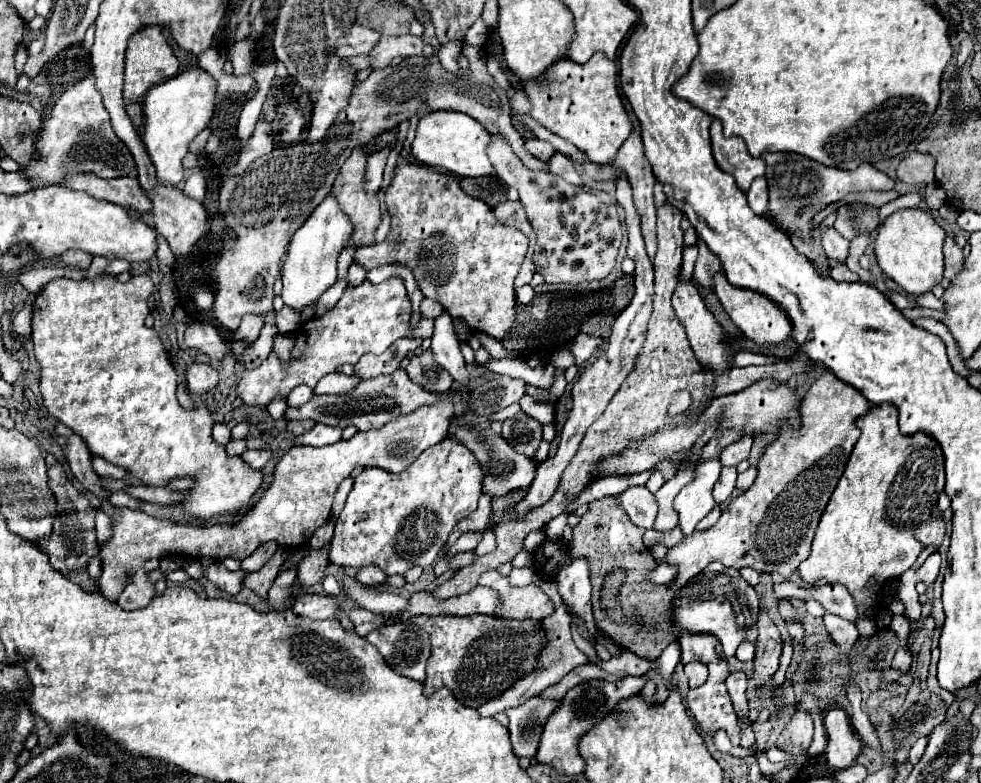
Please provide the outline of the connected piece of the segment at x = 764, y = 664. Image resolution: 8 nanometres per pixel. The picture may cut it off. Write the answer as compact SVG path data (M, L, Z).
M760 609L758 619L758 645L756 645L756 657L754 657L754 679L756 687L764 687L766 681L778 671L778 661L782 655L782 637L768 615L766 609Z

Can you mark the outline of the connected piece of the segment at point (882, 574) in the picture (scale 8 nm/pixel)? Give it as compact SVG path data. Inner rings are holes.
M884 403L872 407L856 421L856 425L862 435L856 441L844 475L840 477L820 517L810 557L800 563L798 573L802 583L810 587L814 587L822 579L828 585L844 585L854 597L858 615L872 619L878 609L878 587L890 577L900 577L906 569L914 565L918 555L924 551L924 545L914 537L914 529L922 525L922 521L930 519L930 513L934 513L938 497L944 491L944 457L932 437L924 433L902 435L898 431L898 411L894 405ZM872 579L876 579L876 585L870 585Z

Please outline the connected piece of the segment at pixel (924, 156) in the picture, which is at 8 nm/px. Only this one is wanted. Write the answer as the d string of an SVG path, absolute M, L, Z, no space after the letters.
M910 153L898 165L898 179L904 183L932 183L934 157L928 153Z

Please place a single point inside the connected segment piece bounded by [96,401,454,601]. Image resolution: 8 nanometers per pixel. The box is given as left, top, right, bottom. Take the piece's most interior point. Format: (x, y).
(299, 500)

